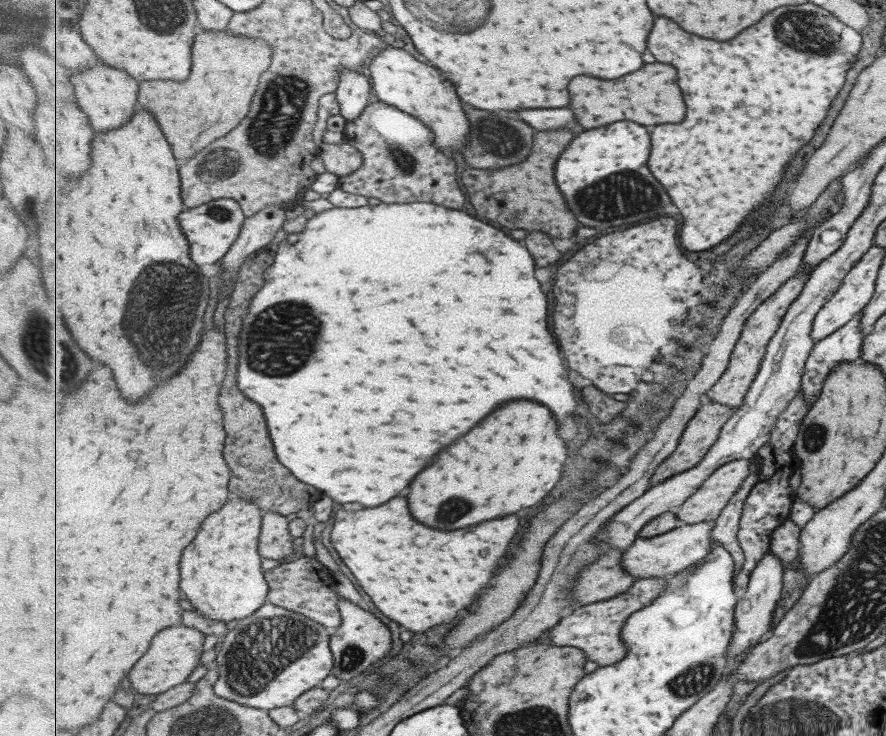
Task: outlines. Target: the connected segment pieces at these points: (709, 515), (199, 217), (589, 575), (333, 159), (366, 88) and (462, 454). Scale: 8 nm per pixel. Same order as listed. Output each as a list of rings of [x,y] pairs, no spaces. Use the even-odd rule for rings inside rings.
[[[737,460],[718,468],[705,484],[677,509],[683,524],[716,521],[751,474],[751,460]]]
[[[222,198],[187,209],[180,214],[181,226],[192,246],[192,259],[198,266],[215,264],[232,249],[233,243],[240,237],[245,221],[248,220],[240,202],[234,198]]]
[[[613,548],[581,572],[573,590],[577,606],[616,598],[638,581],[635,575],[625,571],[621,563],[623,554],[625,550]]]
[[[346,141],[341,142],[341,144],[324,143],[321,156],[323,156],[329,172],[345,177],[356,173],[364,165],[365,160],[359,147]]]
[[[341,70],[341,82],[336,93],[339,113],[348,122],[357,120],[374,99],[372,81],[354,70]]]
[[[531,400],[509,402],[419,474],[409,494],[409,506],[419,522],[437,530],[459,530],[505,518],[541,502],[561,480],[567,458],[567,446],[559,438],[547,406]]]

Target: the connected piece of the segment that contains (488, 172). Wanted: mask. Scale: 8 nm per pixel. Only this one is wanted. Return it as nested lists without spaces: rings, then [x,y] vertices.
[[[569,130],[539,132],[535,138],[535,150],[525,162],[499,170],[467,168],[463,172],[464,185],[469,190],[477,212],[487,218],[505,218],[493,222],[507,228],[522,228],[528,232],[543,231],[555,238],[573,238],[580,222],[569,210],[555,174],[555,164],[573,138],[575,134]]]

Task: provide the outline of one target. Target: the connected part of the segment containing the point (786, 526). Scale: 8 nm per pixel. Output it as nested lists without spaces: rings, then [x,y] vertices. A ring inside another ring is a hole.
[[[789,519],[773,533],[770,550],[781,558],[785,567],[791,566],[801,555],[802,529]]]

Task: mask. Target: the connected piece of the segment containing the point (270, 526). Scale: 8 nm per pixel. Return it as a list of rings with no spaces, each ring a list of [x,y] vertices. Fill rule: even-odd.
[[[263,512],[260,536],[262,557],[284,562],[291,559],[296,546],[295,537],[289,532],[289,518],[276,512]]]

